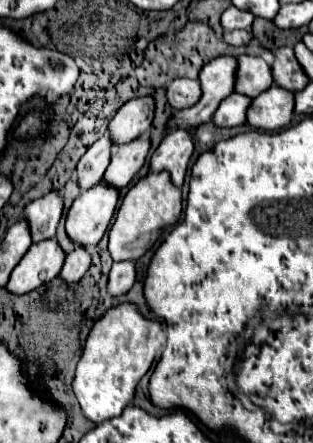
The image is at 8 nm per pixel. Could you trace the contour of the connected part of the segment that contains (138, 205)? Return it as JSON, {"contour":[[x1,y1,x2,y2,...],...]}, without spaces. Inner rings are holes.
{"contour":[[147,174,123,198,115,224,109,230,109,254,113,262,139,260,163,234,171,230,181,216,181,190,169,182,169,176]]}

